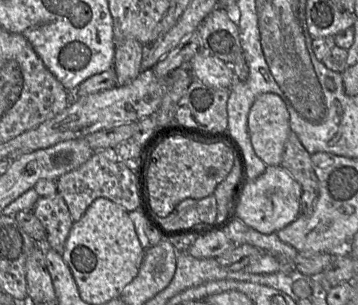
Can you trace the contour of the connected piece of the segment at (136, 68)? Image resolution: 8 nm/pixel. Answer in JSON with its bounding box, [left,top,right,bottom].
[114,38,144,85]

